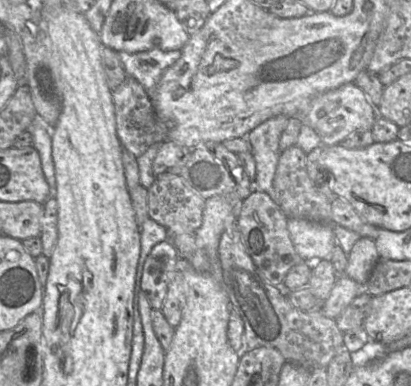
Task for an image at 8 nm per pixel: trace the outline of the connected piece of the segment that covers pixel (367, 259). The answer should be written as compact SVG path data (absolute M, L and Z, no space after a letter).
M361 237L348 255L348 264L343 274L360 284L366 284L379 259L375 240Z

